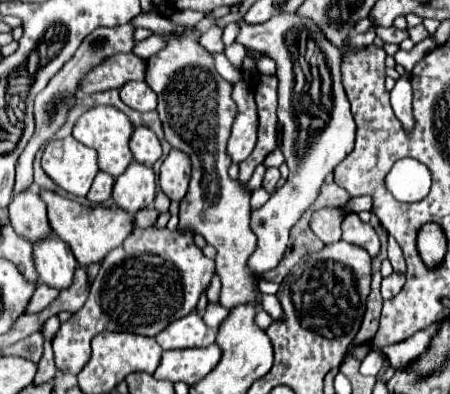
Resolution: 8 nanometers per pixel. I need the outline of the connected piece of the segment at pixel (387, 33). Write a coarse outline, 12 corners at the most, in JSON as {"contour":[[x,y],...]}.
{"contour":[[377,27],[377,37],[383,43],[401,43],[407,31],[395,27]]}

